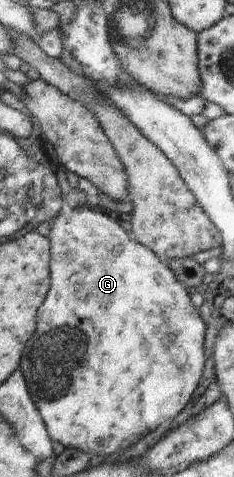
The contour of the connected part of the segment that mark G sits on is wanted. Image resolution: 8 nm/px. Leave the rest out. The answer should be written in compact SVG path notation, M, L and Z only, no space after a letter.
M85 206L73 210L72 216L68 219L63 215L58 215L51 222L50 231L48 239L52 261L49 261L48 295L46 295L46 301L40 305L40 311L36 317L36 333L32 335L32 339L28 339L24 347L20 371L24 373L32 401L36 409L40 411L51 439L62 443L64 447L80 449L92 455L112 455L138 443L146 433L158 429L164 421L174 419L192 399L192 393L198 387L204 361L206 361L204 353L206 324L201 320L199 311L192 305L187 289L172 273L168 265L160 261L151 249L144 247L140 242L130 241L129 232L126 232L120 224L106 214L106 210Z

